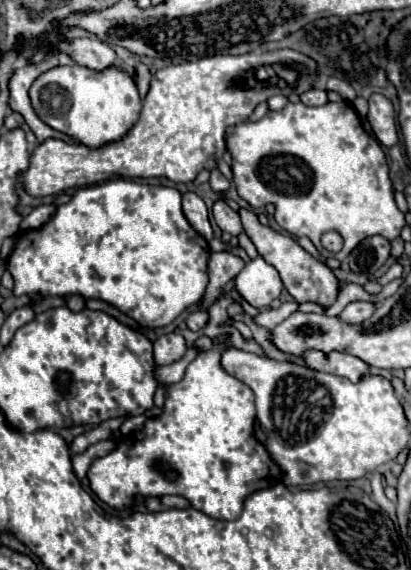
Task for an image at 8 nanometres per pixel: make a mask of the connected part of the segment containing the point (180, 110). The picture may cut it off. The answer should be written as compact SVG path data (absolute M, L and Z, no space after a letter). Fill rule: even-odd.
M276 49L248 55L218 55L204 57L186 65L168 65L154 73L150 91L142 105L140 119L124 139L98 149L90 149L80 143L70 145L60 139L44 141L32 151L30 169L20 175L20 181L34 197L58 195L70 187L102 183L112 177L166 177L174 183L190 183L202 169L212 171L214 167L218 167L218 161L226 153L226 137L236 125L244 123L252 115L256 105L268 101L272 95L302 95L304 91L314 87L316 79L318 63L312 57L306 57L304 53L298 53L294 49Z

